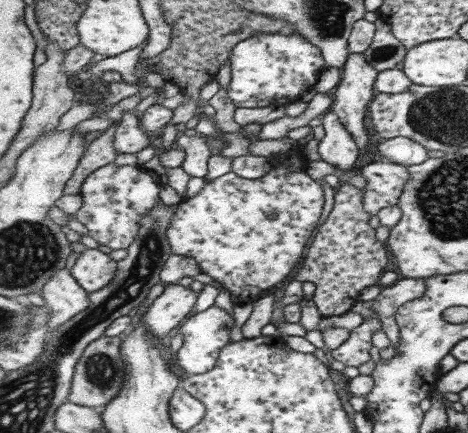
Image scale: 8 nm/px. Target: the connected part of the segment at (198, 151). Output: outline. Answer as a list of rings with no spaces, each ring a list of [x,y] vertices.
[[[200,134],[194,137],[187,137],[187,135],[179,135],[175,144],[179,145],[181,150],[186,151],[186,161],[183,165],[187,173],[192,177],[205,179],[208,175],[207,166],[213,151],[210,149],[208,139]]]

